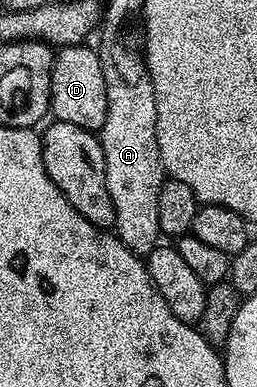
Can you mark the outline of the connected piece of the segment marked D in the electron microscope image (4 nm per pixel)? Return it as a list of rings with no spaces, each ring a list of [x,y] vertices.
[[[90,44],[68,45],[55,53],[55,66],[51,68],[50,116],[57,121],[73,123],[82,129],[98,131],[105,123],[105,75],[101,71],[99,54]]]

